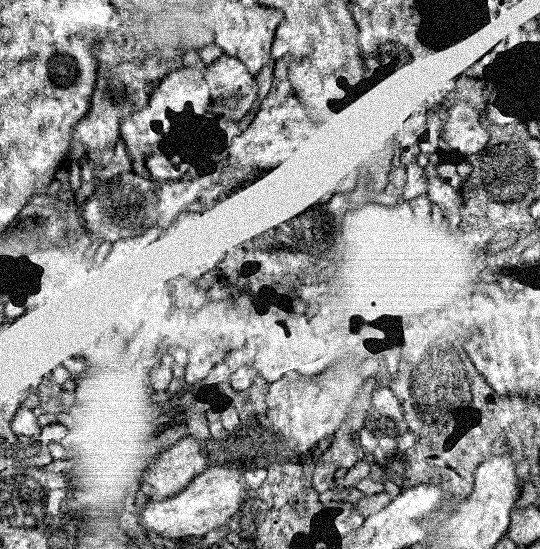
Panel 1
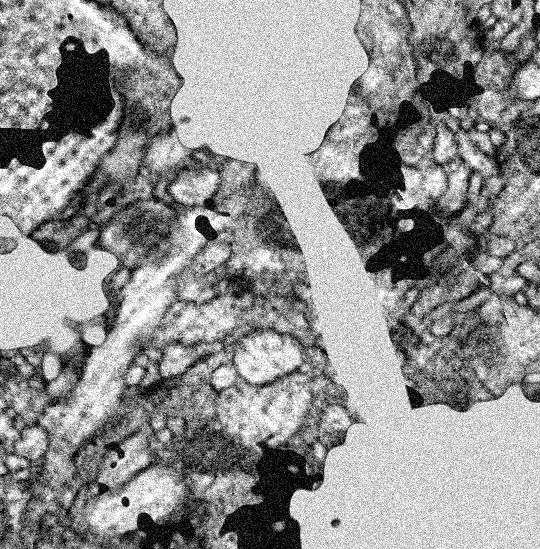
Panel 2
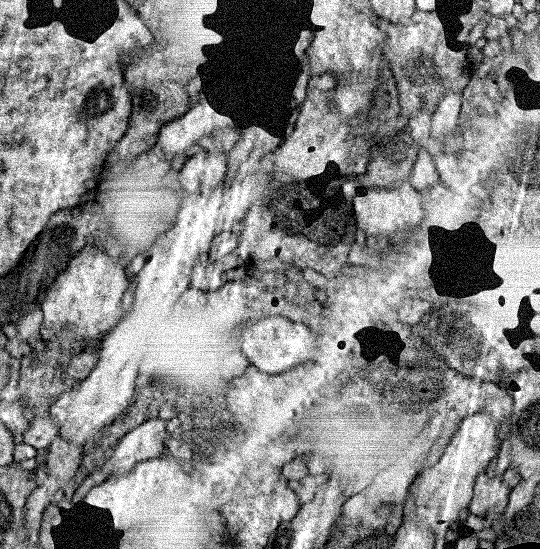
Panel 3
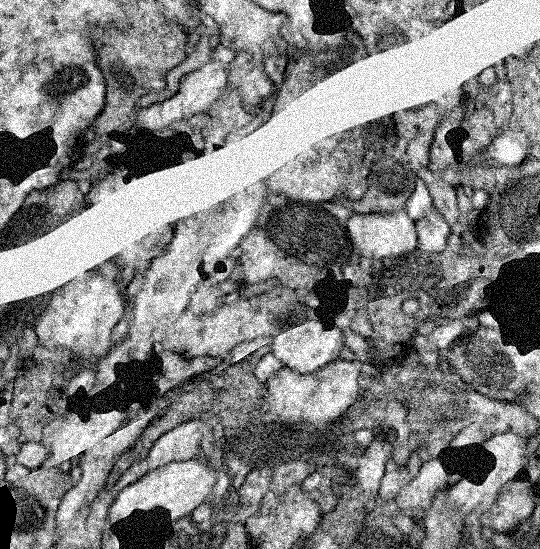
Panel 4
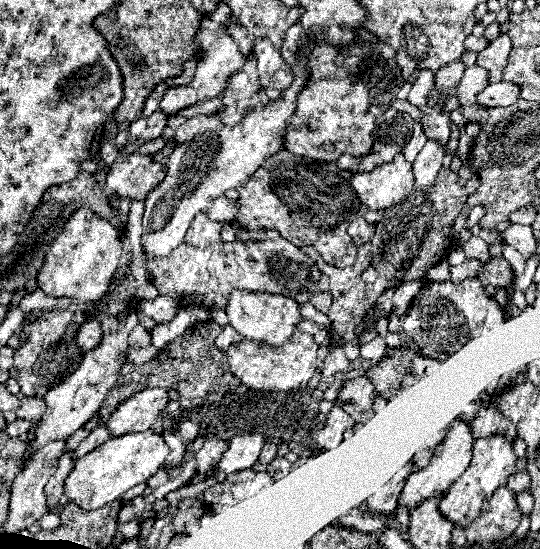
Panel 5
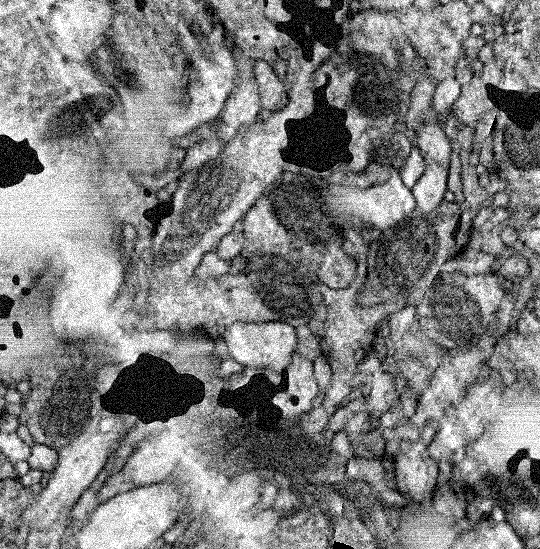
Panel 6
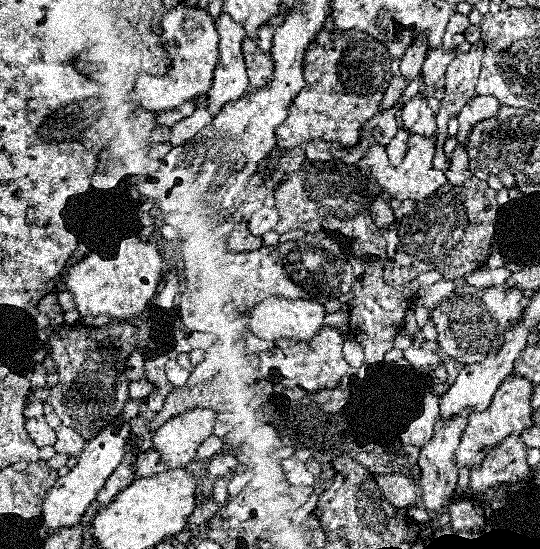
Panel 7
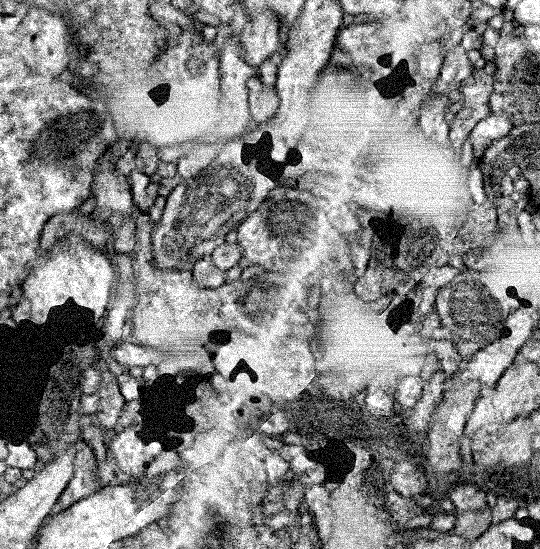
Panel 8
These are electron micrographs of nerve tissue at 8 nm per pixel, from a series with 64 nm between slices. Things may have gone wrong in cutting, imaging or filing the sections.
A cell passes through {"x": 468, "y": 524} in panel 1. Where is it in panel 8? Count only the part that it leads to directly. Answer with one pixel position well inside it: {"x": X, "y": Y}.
{"x": 523, "y": 389}

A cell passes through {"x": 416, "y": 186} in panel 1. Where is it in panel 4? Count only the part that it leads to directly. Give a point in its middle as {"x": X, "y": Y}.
{"x": 420, "y": 203}

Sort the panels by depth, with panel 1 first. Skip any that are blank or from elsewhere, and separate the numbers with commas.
1, 2, 3, 4, 5, 6, 7, 8

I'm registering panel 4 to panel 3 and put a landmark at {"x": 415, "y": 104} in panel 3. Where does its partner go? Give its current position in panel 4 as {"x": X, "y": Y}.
{"x": 412, "y": 134}

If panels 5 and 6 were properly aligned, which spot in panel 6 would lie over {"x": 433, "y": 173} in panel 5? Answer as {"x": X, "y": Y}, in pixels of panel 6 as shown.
{"x": 435, "y": 205}

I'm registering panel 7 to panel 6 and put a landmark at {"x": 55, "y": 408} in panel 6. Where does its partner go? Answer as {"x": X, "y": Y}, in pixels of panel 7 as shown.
{"x": 80, "y": 391}

